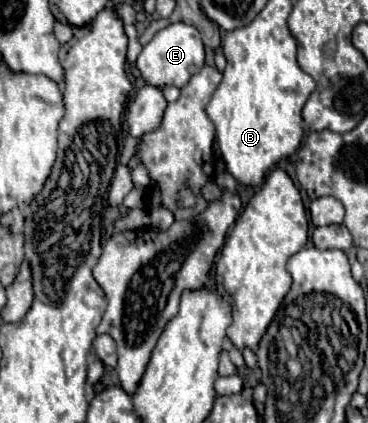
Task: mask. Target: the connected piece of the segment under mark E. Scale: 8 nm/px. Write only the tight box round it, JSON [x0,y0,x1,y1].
[137,22,205,88]

